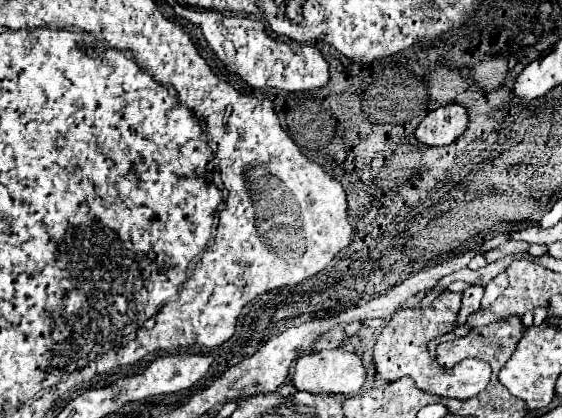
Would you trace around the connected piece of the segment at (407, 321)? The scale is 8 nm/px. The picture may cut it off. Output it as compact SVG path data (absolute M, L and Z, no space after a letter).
M441 293L429 309L401 309L397 311L385 329L377 337L377 345L373 349L373 361L377 373L383 381L397 381L405 375L413 377L417 387L425 393L465 400L477 395L481 389L489 385L492 369L485 361L479 359L465 359L455 369L443 369L427 351L427 343L436 336L452 331L457 311L461 307L459 293Z

